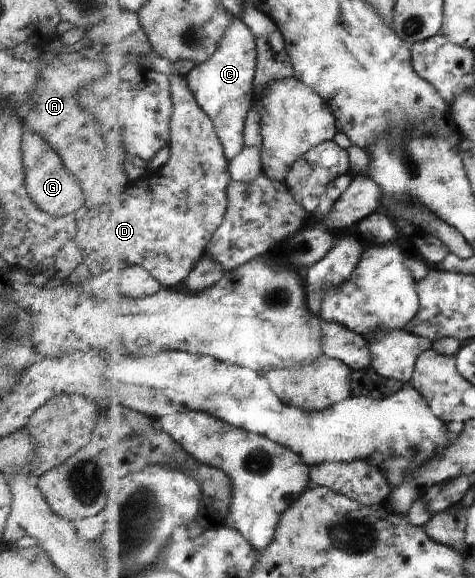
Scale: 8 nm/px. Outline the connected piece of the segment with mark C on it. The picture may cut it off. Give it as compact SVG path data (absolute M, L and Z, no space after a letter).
M235 18L223 39L223 47L187 76L199 105L214 119L219 139L222 139L227 159L231 162L243 153L246 146L247 119L257 98L255 78L258 65L258 39L245 20Z

